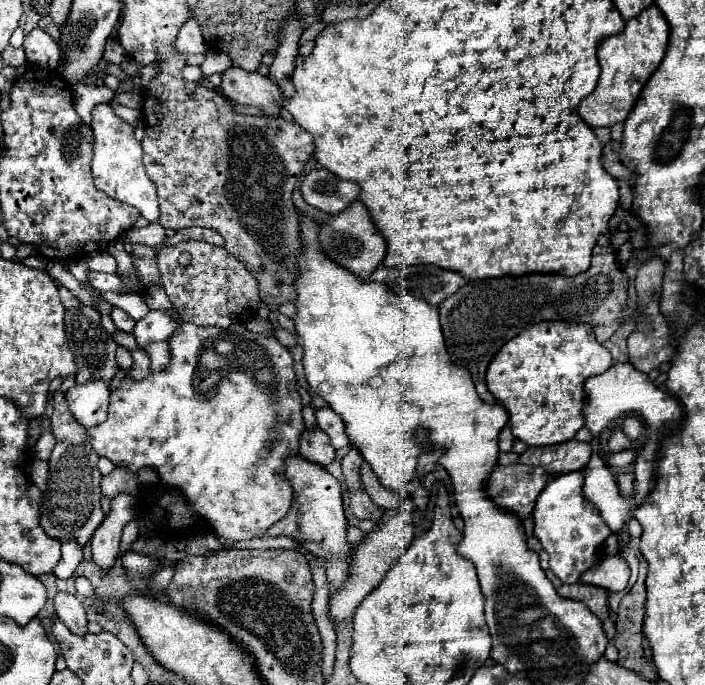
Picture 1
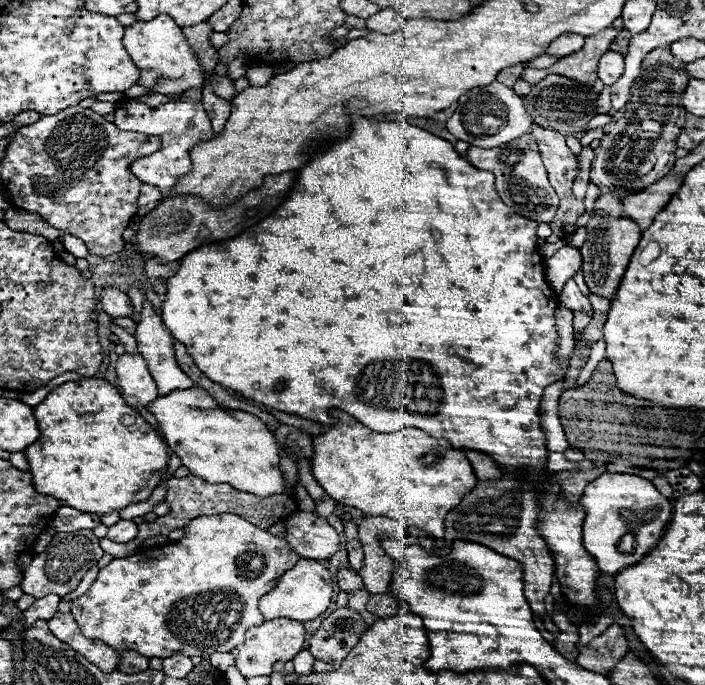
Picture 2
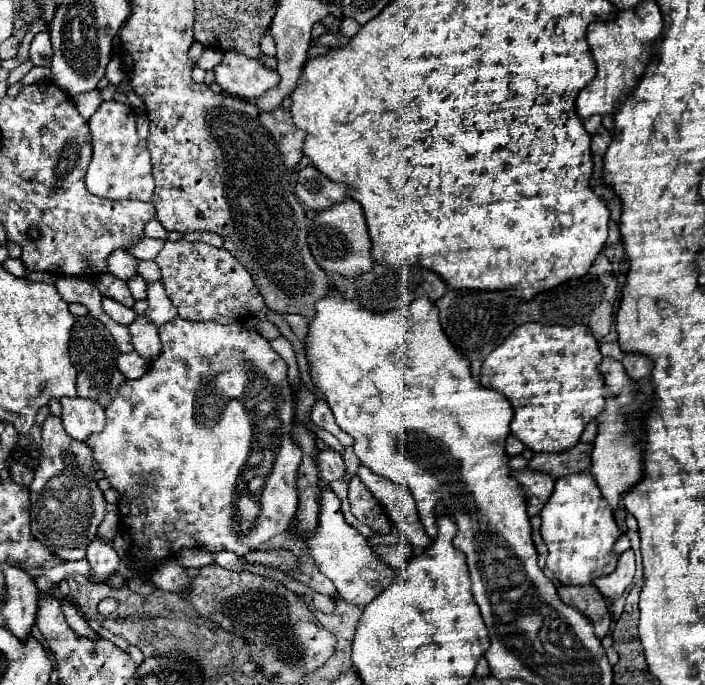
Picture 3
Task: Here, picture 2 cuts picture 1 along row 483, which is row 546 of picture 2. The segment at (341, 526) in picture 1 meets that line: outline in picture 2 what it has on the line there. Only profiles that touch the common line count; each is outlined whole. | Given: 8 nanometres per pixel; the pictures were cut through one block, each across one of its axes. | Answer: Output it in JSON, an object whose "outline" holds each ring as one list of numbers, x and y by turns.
{"outline":[[296,510,294,516,284,520,286,540,300,558,326,560,340,548,338,532,328,524,326,518,314,512]]}

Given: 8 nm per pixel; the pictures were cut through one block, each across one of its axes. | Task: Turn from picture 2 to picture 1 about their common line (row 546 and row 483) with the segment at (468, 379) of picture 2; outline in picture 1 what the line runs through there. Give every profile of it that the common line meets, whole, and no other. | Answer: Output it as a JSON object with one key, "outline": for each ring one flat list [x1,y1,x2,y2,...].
{"outline":[[582,472,556,476,556,480,548,482,548,486,542,490,542,496,538,496,532,512,536,522,534,536,540,538,544,550,550,554,550,570,564,584,580,582,582,572,594,568,602,560,600,546,612,534,610,528,606,528,602,516,598,516,598,510,584,500,582,484,584,484]]}

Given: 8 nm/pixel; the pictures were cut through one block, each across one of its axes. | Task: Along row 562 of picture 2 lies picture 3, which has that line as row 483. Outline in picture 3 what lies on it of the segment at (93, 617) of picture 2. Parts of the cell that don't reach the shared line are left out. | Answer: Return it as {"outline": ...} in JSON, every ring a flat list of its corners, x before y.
{"outline":[[176,316,174,320,170,320,170,324,164,324,162,328,158,328,158,334,160,334,160,340,162,340,162,350,160,350,160,354,150,362,150,368,148,368,148,372,146,372,142,378,138,378,138,380,128,380,126,384,122,384,122,386,118,388,116,398,114,398,114,400,108,404,108,408,106,408,106,428,104,428,104,432,90,436,90,440,86,442,88,448,92,450,94,460,100,464,100,468,102,468,106,480,110,482,110,488,114,488,114,490,120,494,120,498,118,498,118,512,120,512,120,524,122,524,122,528,130,534,130,540,132,540,132,546,130,546,130,558,138,560,140,564,156,564,156,562,166,560,166,558,176,558,176,556,180,554,182,548,202,548,202,550,208,550,208,552,228,550,228,552,236,552,238,556,246,556,248,552,256,550,260,544,264,544,264,542,268,542,270,538,274,538,274,536,286,532,288,526,290,526,290,520,292,520,292,516,294,516,294,512,296,512,296,508,298,508,296,474,298,474,298,466,300,466,300,460,302,460,302,450,300,450,300,448,292,442,292,438,290,438,292,422,294,422,294,398,292,398,292,390,290,390,290,384,288,384,288,374,286,374,288,368,286,368,286,362,284,362,284,360,270,348,270,344,268,344,266,338,262,338,260,334,248,330,242,322,232,322,232,324,218,324,218,322,190,322,190,320,184,320,184,318]]}

